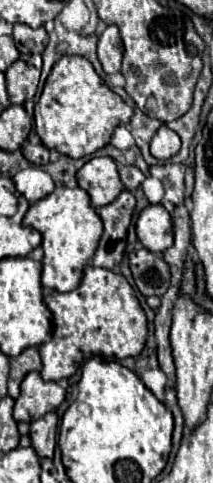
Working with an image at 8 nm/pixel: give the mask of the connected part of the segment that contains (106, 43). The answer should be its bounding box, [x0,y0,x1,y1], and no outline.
[98,26,122,74]

